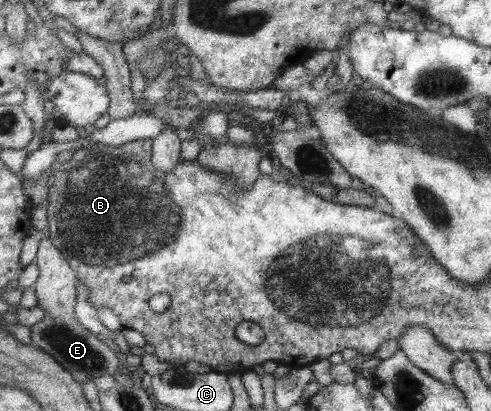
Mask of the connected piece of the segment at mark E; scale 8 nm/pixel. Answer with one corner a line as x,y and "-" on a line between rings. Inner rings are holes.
47,237
38,242
38,249
33,259
38,268
38,277
34,282
36,305
44,310
44,315
29,327
31,344
45,354
51,355
79,384
93,383
98,395
107,393
117,387
113,374
117,372
117,358
111,348
99,342
77,319
74,306
78,300
77,286
79,283
76,271
69,266
63,252
52,245

